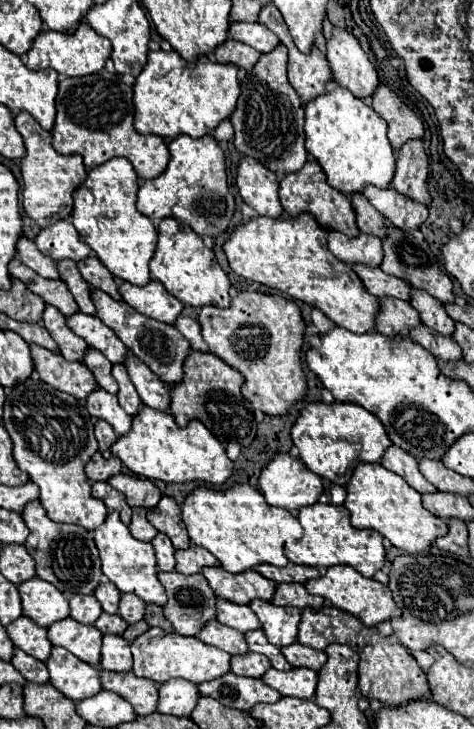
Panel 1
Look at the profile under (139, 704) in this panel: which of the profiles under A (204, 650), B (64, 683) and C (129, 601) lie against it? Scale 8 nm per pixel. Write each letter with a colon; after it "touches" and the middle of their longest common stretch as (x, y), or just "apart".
A: touches (144, 677)
B: touches (99, 679)
C: apart

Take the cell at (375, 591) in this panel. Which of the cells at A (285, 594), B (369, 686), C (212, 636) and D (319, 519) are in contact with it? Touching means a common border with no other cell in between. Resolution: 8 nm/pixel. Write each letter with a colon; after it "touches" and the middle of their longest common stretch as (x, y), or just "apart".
A: touches (315, 594)
B: touches (351, 614)
C: apart
D: touches (350, 567)

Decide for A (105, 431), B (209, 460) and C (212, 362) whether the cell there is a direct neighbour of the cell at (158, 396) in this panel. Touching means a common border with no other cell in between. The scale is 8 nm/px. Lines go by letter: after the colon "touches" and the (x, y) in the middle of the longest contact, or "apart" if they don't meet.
A: apart
B: touches (154, 409)
C: touches (170, 399)

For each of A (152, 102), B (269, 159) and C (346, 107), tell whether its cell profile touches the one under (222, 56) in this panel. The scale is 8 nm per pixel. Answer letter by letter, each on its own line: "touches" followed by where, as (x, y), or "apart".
A: touches (225, 63)
B: touches (255, 63)
C: apart

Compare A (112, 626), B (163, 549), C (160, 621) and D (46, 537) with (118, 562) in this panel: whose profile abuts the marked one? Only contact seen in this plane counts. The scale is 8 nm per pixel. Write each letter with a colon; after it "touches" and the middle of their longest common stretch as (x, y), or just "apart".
A: apart
B: touches (154, 557)
C: touches (155, 604)
D: touches (94, 542)

